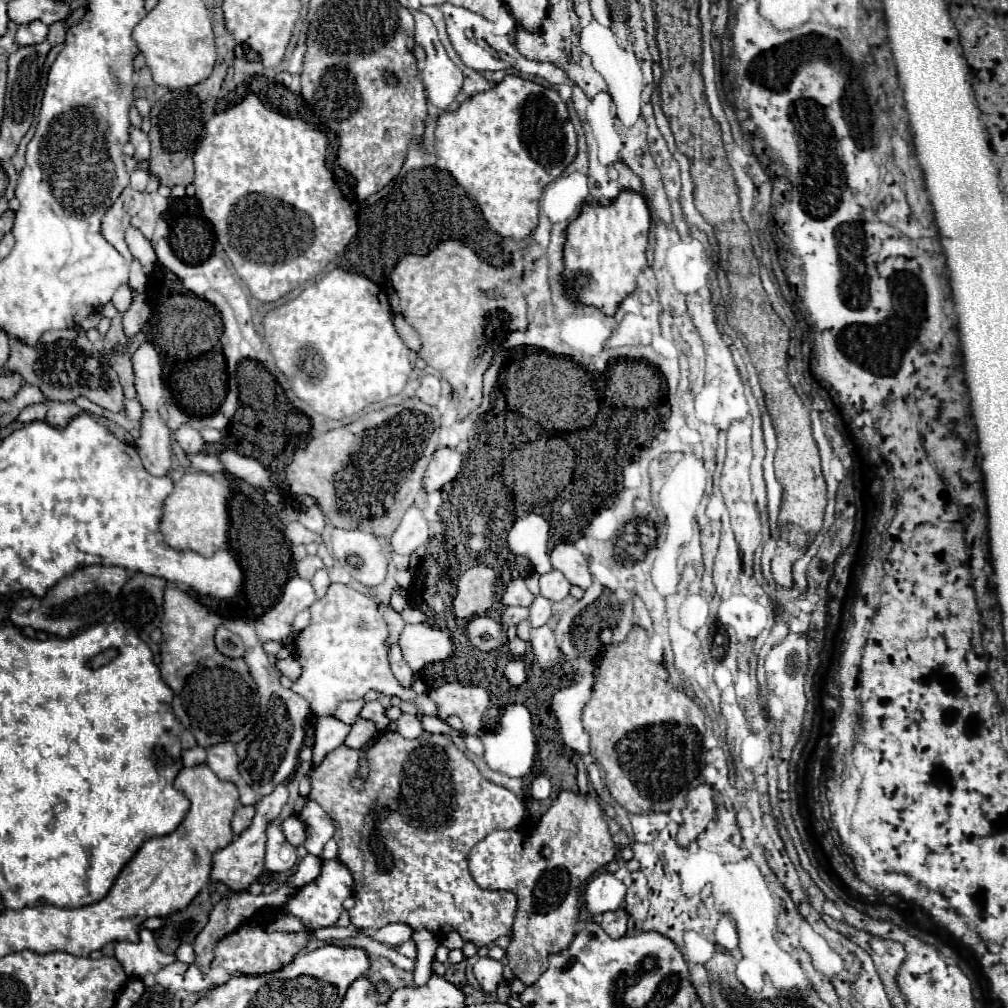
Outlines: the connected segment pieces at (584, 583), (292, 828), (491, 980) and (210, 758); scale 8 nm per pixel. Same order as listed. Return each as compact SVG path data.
M559 543L551 551L553 569L561 571L571 585L587 589L591 585L591 573L583 553L575 549L573 543Z
M295 813L283 821L281 829L283 829L285 839L287 839L291 845L297 847L297 845L301 845L301 843L305 841L305 823L303 823L299 817L295 817Z
M483 957L477 961L477 965L473 965L475 977L481 983L481 989L485 993L491 993L497 989L497 985L503 981L503 965L497 959L491 957Z
M219 743L207 749L207 765L215 771L215 775L223 781L237 783L239 781L239 759L233 743Z

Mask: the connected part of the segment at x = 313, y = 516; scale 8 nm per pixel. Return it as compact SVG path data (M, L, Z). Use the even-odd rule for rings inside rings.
M313 505L313 507L309 507L307 511L303 511L303 515L301 515L301 523L303 523L307 529L311 529L311 531L321 533L321 531L325 529L327 519L325 519L323 511L321 511L317 505Z

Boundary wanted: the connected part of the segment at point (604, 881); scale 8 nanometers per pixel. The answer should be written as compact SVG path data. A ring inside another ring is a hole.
M601 873L585 887L585 909L591 915L603 915L615 911L625 901L625 883L613 873Z

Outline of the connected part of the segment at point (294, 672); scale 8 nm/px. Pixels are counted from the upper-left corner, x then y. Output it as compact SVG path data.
M293 655L293 661L277 661L277 669L283 675L287 675L291 681L299 679L299 675L301 675L301 667L299 667L299 661L295 659L295 655Z

